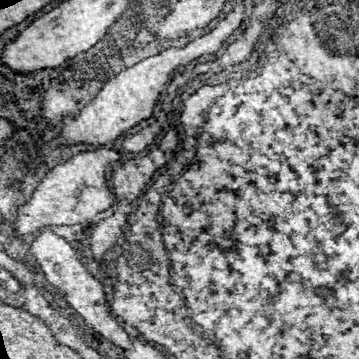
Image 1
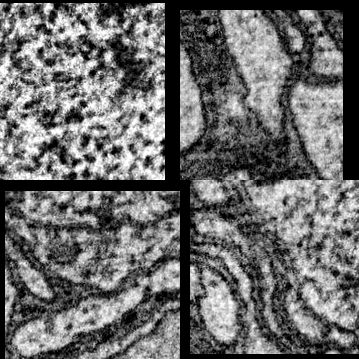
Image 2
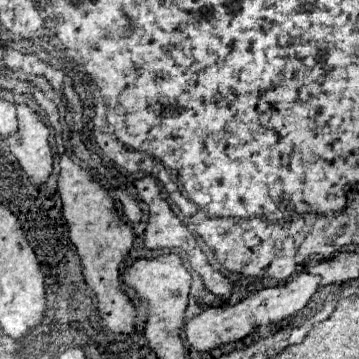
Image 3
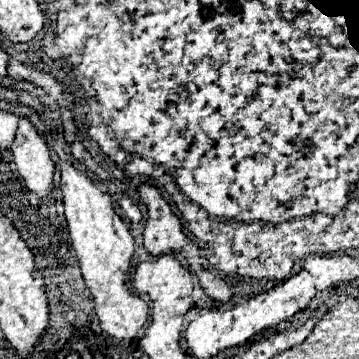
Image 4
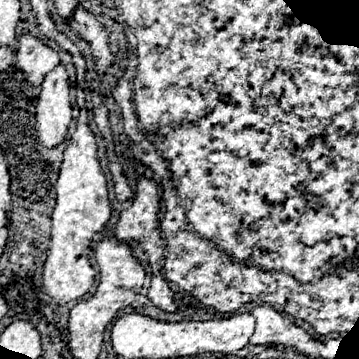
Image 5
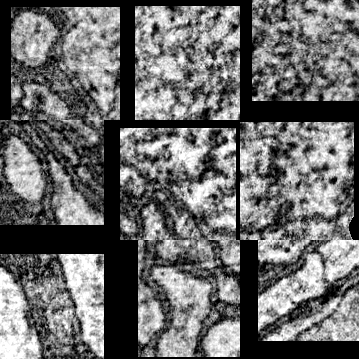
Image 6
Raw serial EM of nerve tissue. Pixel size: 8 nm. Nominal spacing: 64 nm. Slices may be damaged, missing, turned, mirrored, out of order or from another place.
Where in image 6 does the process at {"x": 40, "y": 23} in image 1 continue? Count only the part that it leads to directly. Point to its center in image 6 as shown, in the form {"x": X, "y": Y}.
{"x": 15, "y": 346}

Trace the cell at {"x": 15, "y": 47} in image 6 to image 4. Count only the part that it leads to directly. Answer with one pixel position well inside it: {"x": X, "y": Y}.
{"x": 20, "y": 18}

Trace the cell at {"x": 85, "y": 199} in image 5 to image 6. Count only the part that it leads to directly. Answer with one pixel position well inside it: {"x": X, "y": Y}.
{"x": 87, "y": 263}

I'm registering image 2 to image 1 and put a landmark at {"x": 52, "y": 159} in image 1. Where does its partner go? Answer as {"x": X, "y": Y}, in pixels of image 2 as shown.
{"x": 285, "y": 125}

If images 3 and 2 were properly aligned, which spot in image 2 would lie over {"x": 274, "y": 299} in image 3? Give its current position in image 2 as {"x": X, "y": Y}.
{"x": 99, "y": 310}

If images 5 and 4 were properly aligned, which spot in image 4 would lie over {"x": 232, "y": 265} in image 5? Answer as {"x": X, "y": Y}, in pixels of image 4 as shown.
{"x": 264, "y": 233}

